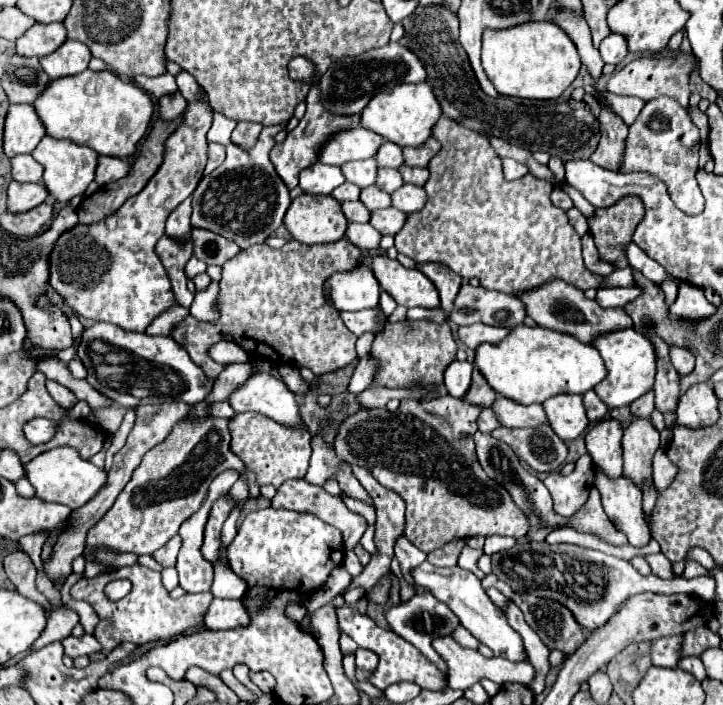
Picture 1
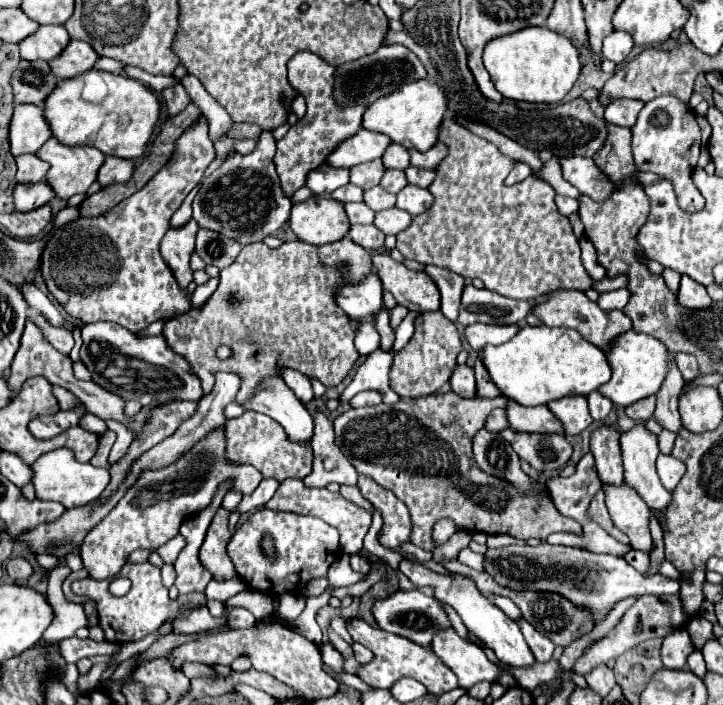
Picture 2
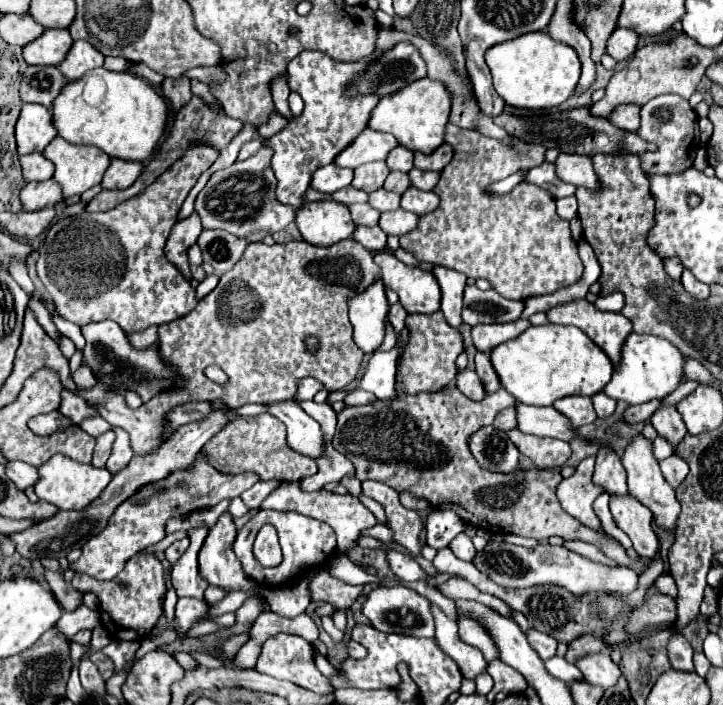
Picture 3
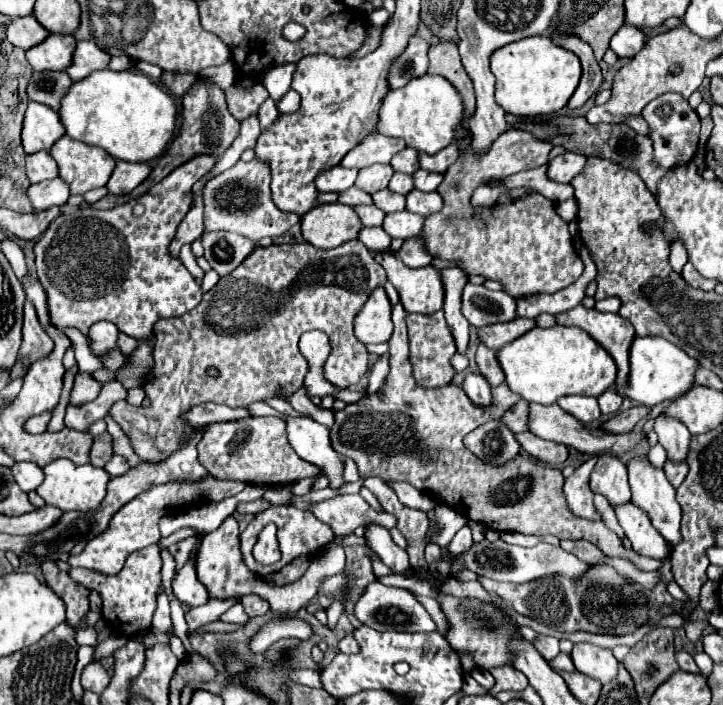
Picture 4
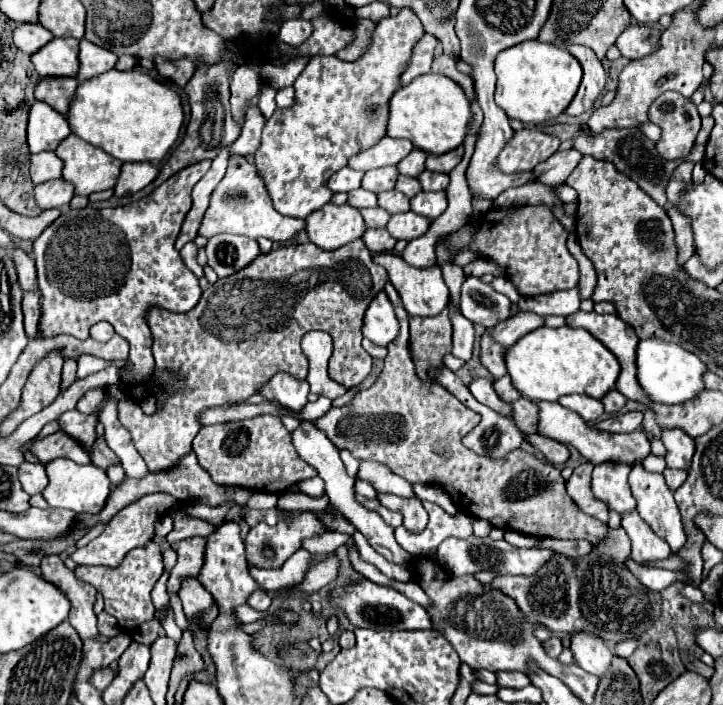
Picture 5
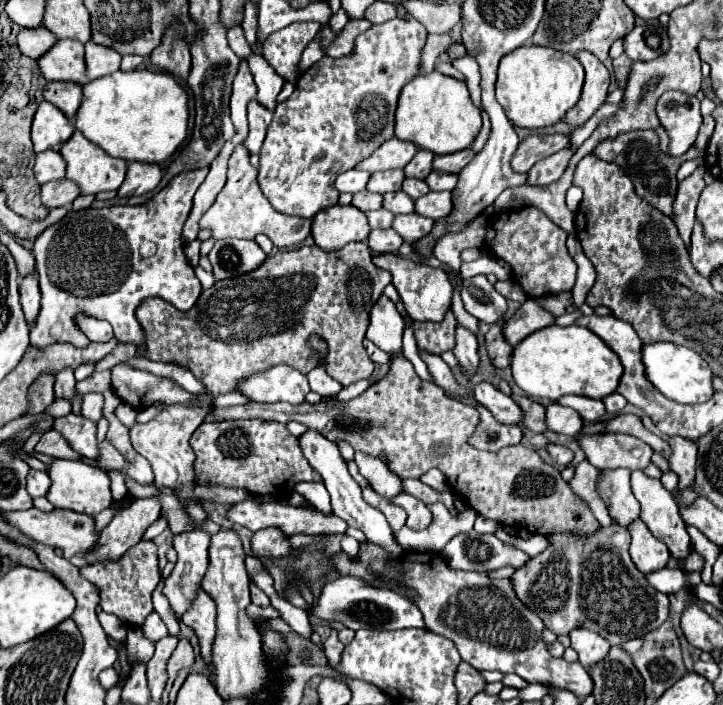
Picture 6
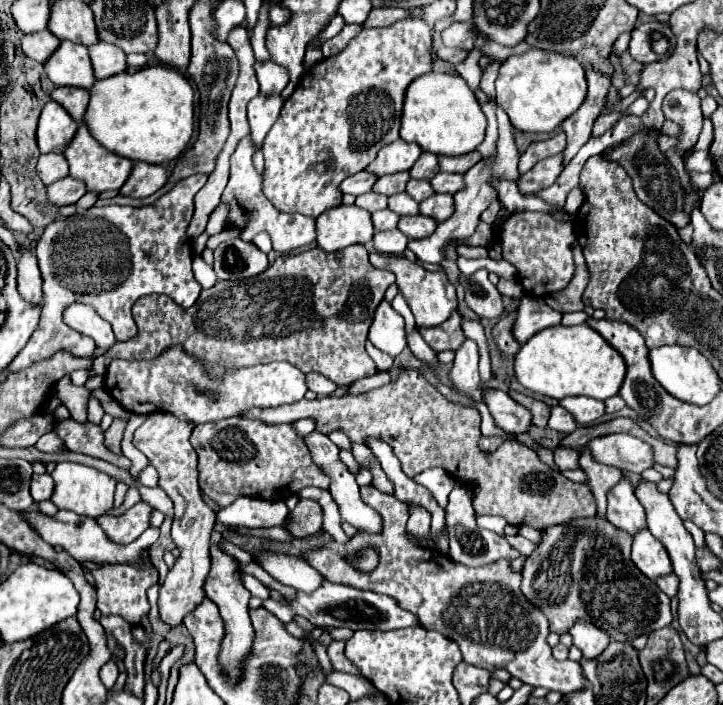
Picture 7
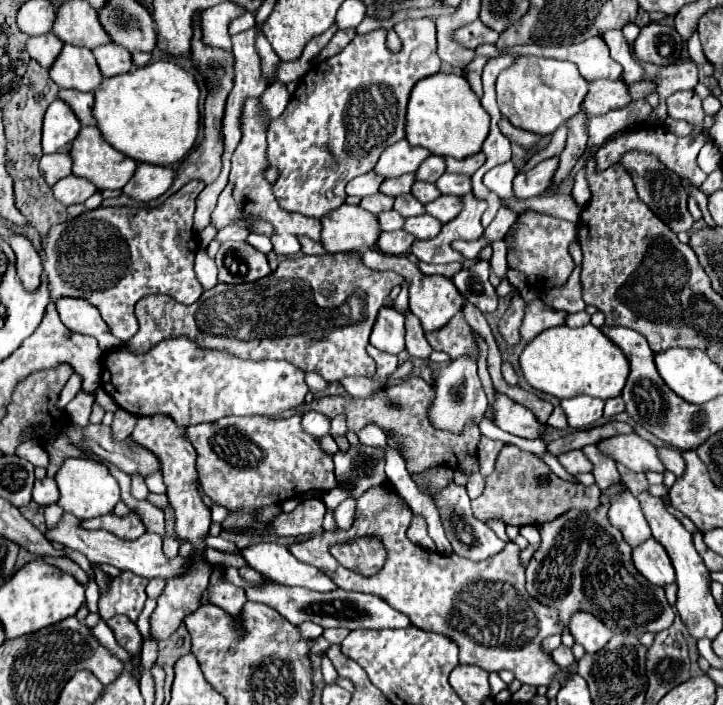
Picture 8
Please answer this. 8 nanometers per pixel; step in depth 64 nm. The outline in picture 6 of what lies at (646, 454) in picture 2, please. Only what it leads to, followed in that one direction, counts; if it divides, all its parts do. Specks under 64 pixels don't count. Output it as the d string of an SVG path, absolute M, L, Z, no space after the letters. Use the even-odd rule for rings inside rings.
M632 472L632 492L636 496L636 500L640 502L642 506L642 522L648 526L648 530L658 538L662 540L668 550L670 550L670 556L676 558L676 560L684 560L688 558L690 554L690 536L686 532L686 524L678 512L678 506L672 498L672 494L660 484L660 480L652 480L648 476L644 476L642 472Z

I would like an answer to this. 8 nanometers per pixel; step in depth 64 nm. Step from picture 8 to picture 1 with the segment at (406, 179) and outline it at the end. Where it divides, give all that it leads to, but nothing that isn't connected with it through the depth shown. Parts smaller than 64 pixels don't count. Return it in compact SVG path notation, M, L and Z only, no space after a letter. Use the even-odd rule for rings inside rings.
M368 158L368 160L358 160L358 162L348 162L342 166L342 172L346 176L348 182L360 186L360 188L368 188L376 182L376 172L378 172L378 164L376 160Z

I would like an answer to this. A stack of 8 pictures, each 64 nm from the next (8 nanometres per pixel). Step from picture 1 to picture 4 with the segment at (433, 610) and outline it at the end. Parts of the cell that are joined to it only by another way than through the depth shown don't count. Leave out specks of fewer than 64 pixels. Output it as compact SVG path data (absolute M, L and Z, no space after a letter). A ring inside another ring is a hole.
M374 580L366 586L366 590L362 592L362 596L358 598L358 602L354 604L354 616L380 632L386 630L396 630L396 632L432 632L436 630L434 620L430 618L430 614L424 610L424 606L404 588L394 588L394 586L384 586L382 582Z

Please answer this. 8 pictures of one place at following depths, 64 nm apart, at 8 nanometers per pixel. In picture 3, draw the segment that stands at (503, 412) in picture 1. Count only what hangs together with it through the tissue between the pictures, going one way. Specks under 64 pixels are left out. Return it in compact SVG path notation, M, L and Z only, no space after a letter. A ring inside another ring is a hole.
M518 404L518 430L524 434L534 434L540 438L556 438L564 442L572 442L578 438L578 432L568 424L566 416L560 416L556 408L536 408Z

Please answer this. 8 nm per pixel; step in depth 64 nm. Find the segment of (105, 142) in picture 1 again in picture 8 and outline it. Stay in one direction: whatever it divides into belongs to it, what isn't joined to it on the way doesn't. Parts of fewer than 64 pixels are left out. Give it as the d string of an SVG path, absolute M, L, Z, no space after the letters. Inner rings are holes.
M158 60L128 74L106 78L94 92L94 118L102 136L136 162L174 166L184 160L200 132L200 88L192 72Z

